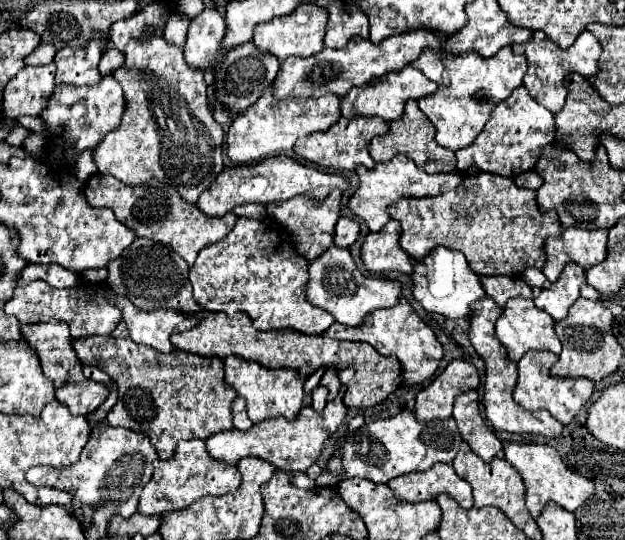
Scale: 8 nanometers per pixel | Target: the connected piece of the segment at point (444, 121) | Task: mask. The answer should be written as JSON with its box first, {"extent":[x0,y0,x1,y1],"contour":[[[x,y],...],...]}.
{"extent":[417,46,527,150],"contour":[[[511,46],[501,48],[491,58],[483,58],[477,52],[441,52],[439,60],[441,62],[431,62],[431,80],[437,82],[437,90],[429,96],[419,98],[417,104],[419,110],[437,128],[437,142],[449,150],[461,150],[475,142],[493,110],[493,104],[505,100],[517,86],[521,86],[527,62],[521,54],[513,54]]]}

